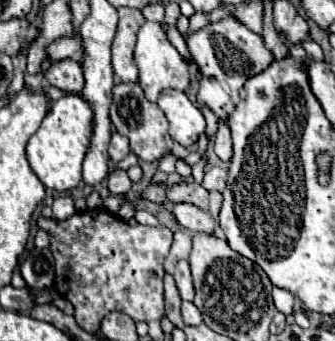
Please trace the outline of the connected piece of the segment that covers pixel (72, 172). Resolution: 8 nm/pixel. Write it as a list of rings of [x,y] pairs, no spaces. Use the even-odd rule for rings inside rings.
[[[63,96],[51,104],[51,112],[41,122],[39,130],[27,142],[27,160],[37,178],[53,190],[65,192],[81,182],[81,164],[93,136],[93,110],[91,106],[75,96]]]

